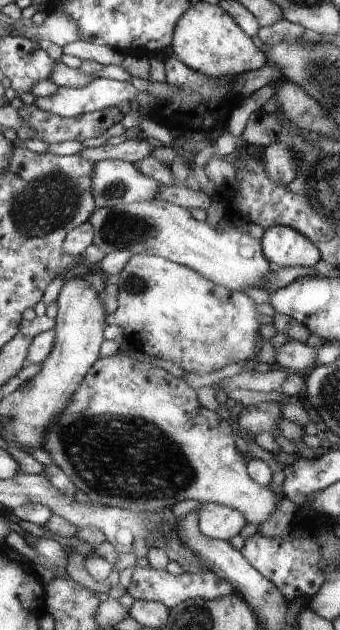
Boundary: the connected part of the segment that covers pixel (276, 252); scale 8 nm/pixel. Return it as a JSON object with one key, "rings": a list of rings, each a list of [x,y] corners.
{"rings":[[[274,225],[265,229],[261,238],[265,256],[281,267],[313,268],[322,256],[316,245],[297,229]]]}

